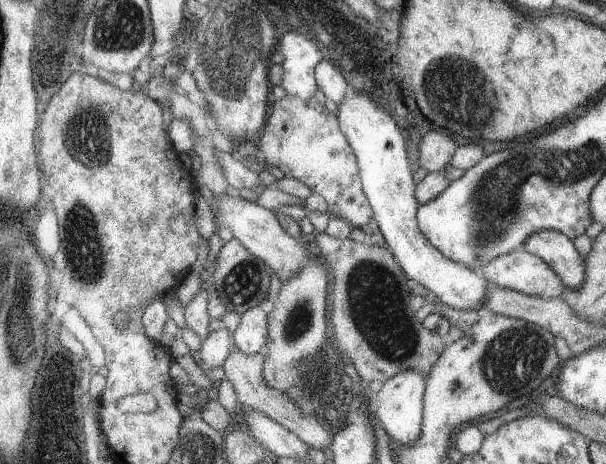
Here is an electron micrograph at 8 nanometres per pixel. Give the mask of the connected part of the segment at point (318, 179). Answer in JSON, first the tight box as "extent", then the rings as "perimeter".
{"extent":[261,94,373,227],"perimeter":[[[288,94],[283,96],[274,100],[270,117],[266,117],[266,124],[262,125],[261,159],[278,175],[298,179],[312,193],[323,197],[329,216],[343,219],[352,227],[366,225],[373,215],[361,190],[356,156],[338,129],[336,116],[314,97],[301,100]]]}

